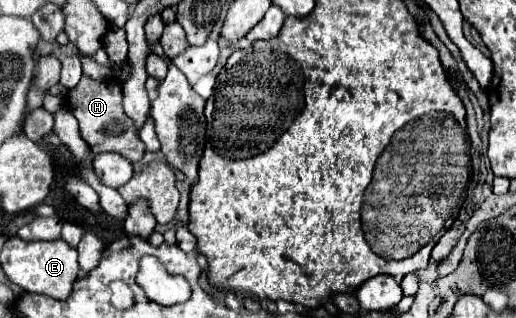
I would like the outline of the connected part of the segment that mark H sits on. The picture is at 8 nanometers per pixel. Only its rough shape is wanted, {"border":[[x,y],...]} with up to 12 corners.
{"border":[[82,75],[66,105],[94,153],[146,153],[120,81]]}

